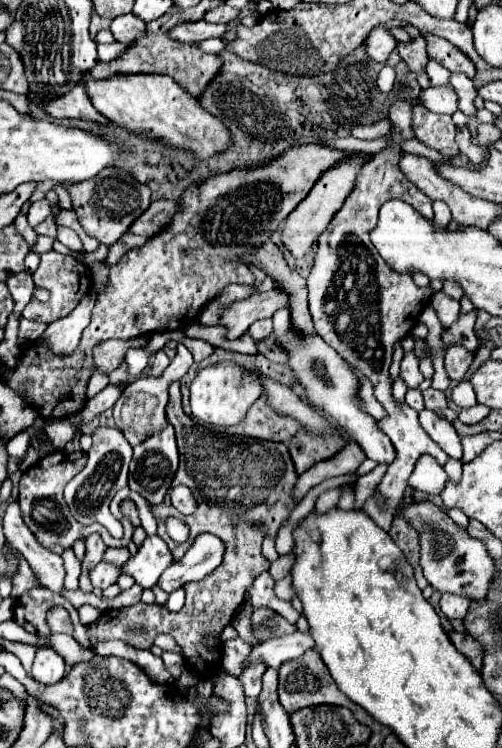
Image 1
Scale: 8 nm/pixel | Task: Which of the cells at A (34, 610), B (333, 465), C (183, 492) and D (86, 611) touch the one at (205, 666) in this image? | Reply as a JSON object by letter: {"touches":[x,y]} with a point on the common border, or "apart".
{"A":{"touches":[87,634]},"B":{"touches":[292,490]},"C":{"touches":[192,495]},"D":{"touches":[96,620]}}

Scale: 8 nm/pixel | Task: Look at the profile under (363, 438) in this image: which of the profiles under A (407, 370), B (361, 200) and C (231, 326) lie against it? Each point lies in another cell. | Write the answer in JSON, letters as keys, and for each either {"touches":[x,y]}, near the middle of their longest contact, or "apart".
{"A":"apart","B":{"touches":[334,350]},"C":{"touches":[275,310]}}

